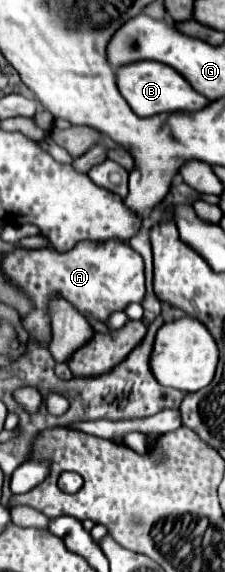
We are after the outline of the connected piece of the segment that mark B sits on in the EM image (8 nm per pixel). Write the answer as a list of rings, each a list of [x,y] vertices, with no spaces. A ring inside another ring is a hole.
[[[151,60],[127,64],[127,68],[117,68],[117,88],[137,116],[153,116],[159,112],[193,112],[209,104],[209,100],[195,92],[179,72],[175,72],[171,66]]]

